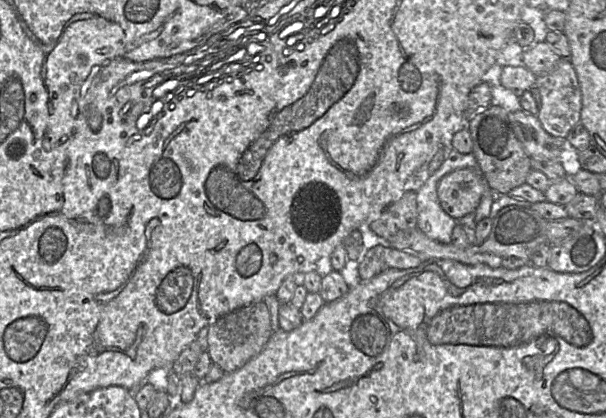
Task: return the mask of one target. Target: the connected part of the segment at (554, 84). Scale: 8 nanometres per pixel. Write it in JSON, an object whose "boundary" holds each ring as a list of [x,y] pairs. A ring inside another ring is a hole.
{"boundary":[[[562,58],[552,71],[537,77],[535,85],[541,94],[541,108],[537,117],[543,128],[552,136],[566,138],[571,128],[580,123],[582,109],[581,87],[571,61]]]}

